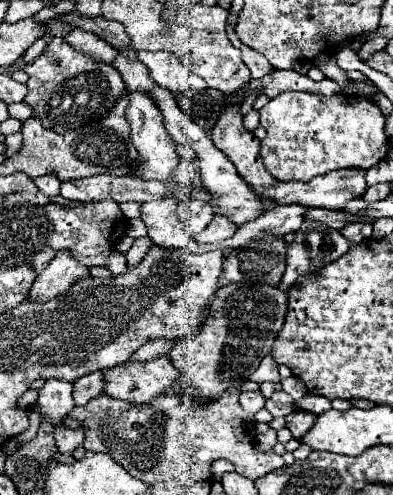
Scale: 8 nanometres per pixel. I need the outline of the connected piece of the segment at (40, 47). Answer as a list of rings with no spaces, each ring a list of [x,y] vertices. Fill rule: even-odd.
[[[41,38],[37,40],[23,55],[23,60],[25,64],[28,64],[34,61],[39,55],[42,54],[45,47],[47,45],[47,41],[45,38]]]

